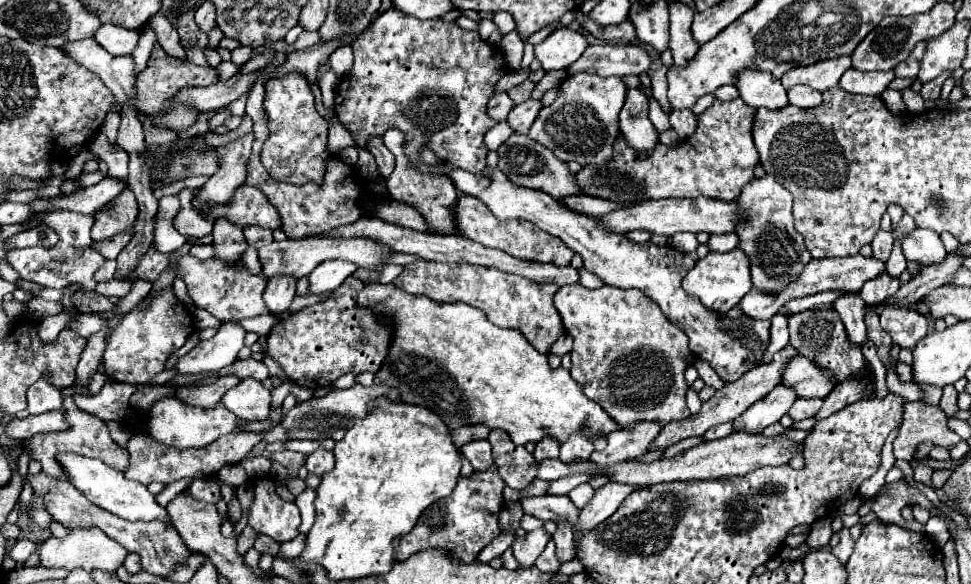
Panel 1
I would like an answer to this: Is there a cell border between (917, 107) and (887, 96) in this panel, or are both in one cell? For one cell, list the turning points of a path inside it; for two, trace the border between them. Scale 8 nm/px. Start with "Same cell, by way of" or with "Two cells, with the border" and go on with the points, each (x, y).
Two cells, with the border (900, 90), (903, 103), (906, 105), (907, 111)

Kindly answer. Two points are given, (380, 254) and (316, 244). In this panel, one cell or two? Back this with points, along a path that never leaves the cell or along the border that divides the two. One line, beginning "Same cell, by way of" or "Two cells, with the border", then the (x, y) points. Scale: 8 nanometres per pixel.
Same cell, by way of (348, 252)

